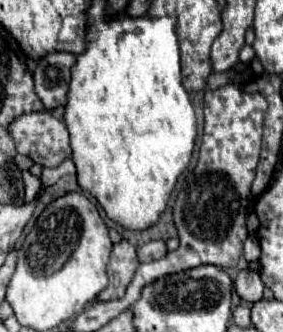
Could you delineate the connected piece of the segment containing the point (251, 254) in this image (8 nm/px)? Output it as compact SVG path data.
M250 235L250 237L246 239L246 243L244 243L244 257L246 257L248 263L260 259L260 245L258 245L256 235Z

